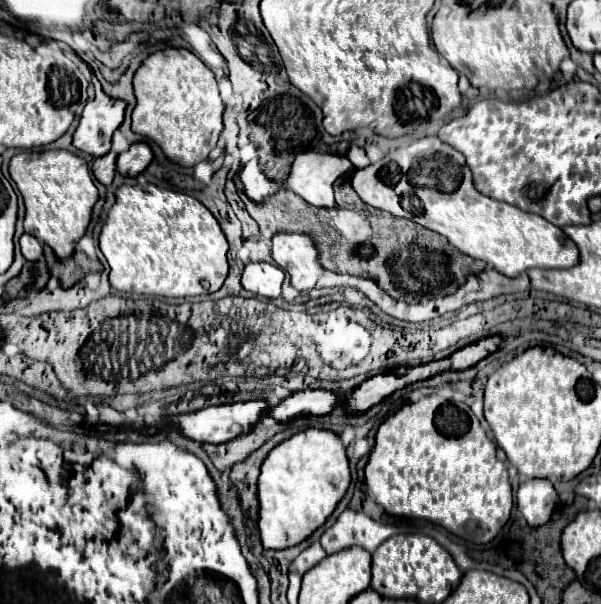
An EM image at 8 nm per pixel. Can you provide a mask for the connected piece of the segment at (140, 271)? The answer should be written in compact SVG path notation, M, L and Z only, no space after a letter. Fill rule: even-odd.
M122 185L116 191L116 203L108 211L108 219L100 233L100 251L110 265L110 285L116 291L132 291L140 295L162 297L196 297L214 293L228 275L228 241L214 215L194 197L156 185Z

